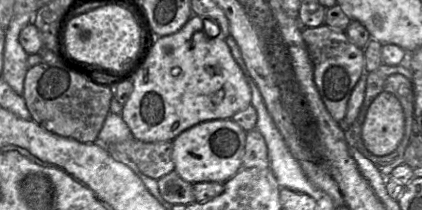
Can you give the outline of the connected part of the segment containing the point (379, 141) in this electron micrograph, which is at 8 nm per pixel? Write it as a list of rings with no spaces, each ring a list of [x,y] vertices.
[[[381,92],[370,105],[362,127],[362,139],[375,156],[386,156],[399,146],[405,131],[401,103],[391,93]]]

